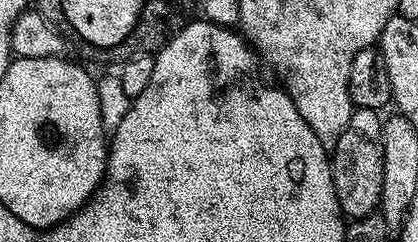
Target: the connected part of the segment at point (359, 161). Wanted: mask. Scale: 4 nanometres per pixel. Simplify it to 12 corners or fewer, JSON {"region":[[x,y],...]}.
{"region":[[355,108],[332,146],[334,190],[347,218],[379,208],[382,123]]}

